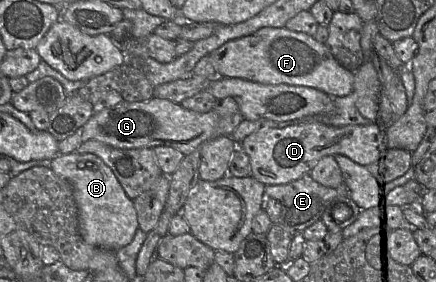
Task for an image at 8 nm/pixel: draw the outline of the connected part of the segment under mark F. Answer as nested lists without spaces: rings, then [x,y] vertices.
[[[263,27],[253,34],[224,43],[209,54],[212,66],[223,77],[238,77],[264,84],[290,84],[316,88],[332,98],[354,92],[355,74],[341,65],[326,43],[285,27]]]

